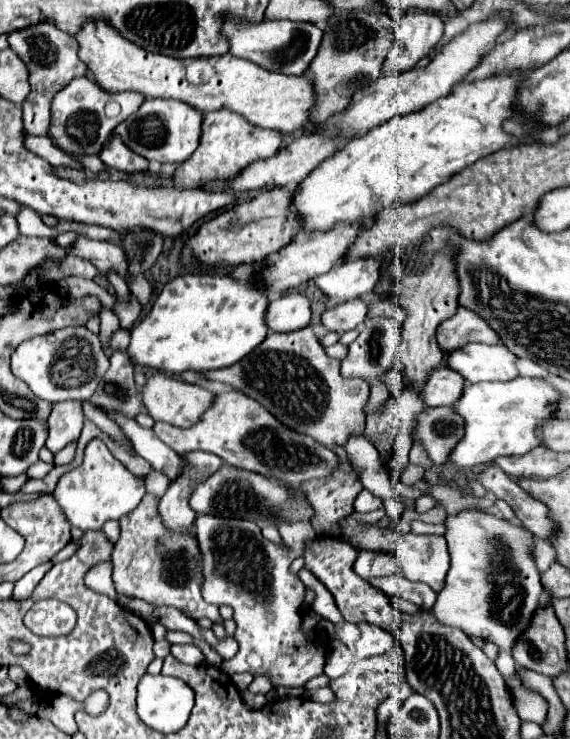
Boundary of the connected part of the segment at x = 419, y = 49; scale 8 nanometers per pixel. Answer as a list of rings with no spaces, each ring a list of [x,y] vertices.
[[[406,12],[404,18],[396,24],[398,44],[396,54],[390,56],[384,70],[408,70],[416,62],[432,52],[432,46],[442,38],[444,22],[436,12]]]

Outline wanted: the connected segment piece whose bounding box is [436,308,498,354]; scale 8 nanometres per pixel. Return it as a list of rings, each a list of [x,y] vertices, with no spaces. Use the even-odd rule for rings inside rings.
[[[458,308],[458,312],[444,320],[436,332],[436,342],[444,354],[462,348],[468,342],[482,342],[482,344],[496,344],[496,332],[472,310]]]

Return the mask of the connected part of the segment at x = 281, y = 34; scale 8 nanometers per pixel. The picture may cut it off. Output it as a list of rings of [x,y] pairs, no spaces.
[[[218,16],[222,20],[222,34],[230,44],[230,54],[250,60],[270,72],[284,72],[292,76],[302,76],[312,58],[318,52],[322,30],[316,24],[308,22],[292,22],[292,20],[262,20],[262,22],[248,22],[238,16]]]

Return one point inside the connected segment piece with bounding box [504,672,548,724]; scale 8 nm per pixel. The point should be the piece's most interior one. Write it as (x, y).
(531, 707)

